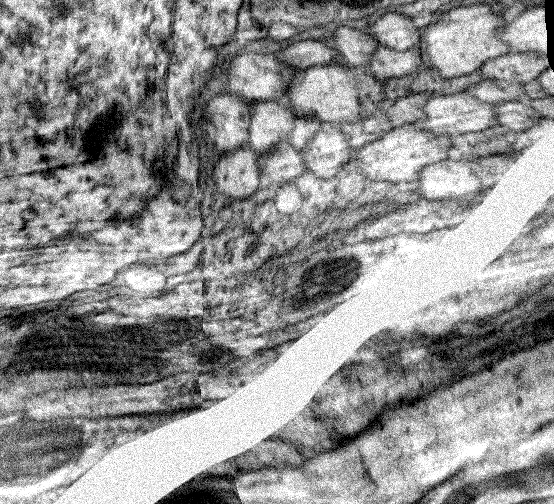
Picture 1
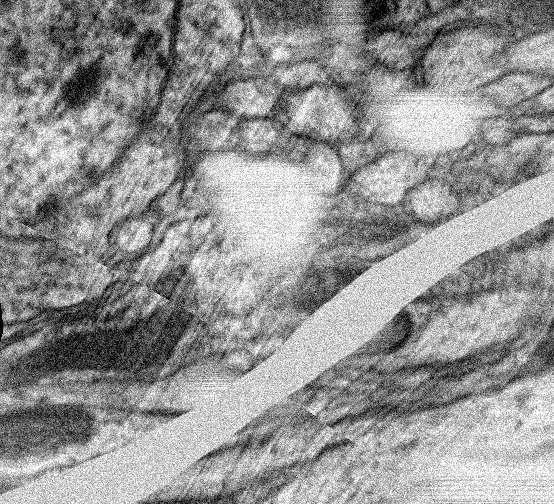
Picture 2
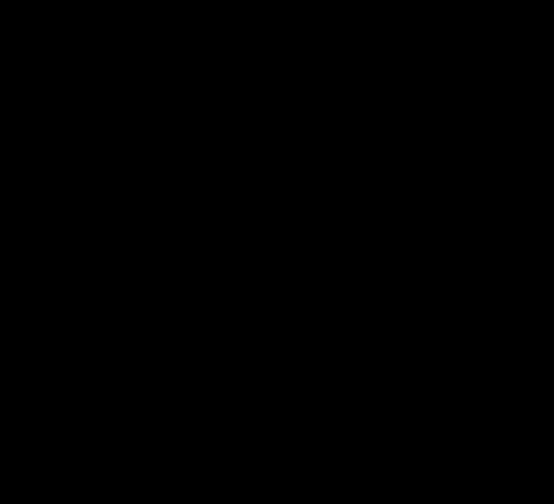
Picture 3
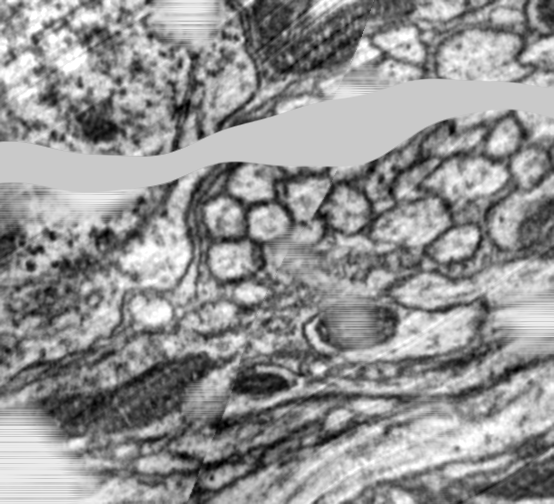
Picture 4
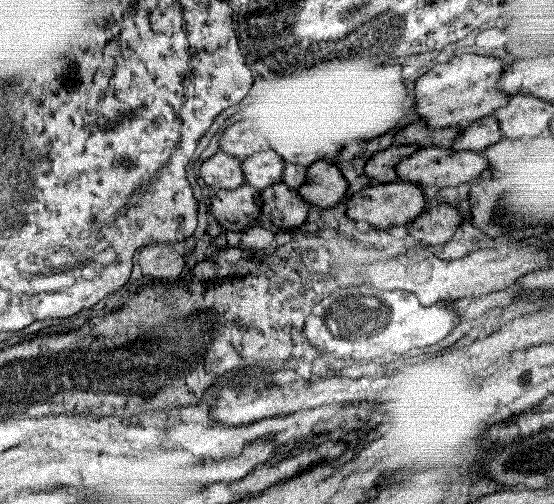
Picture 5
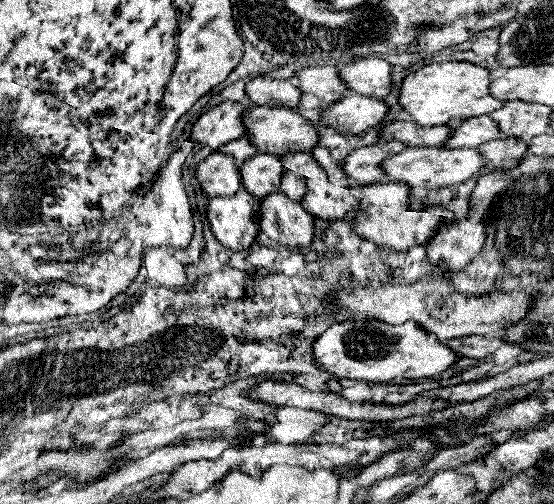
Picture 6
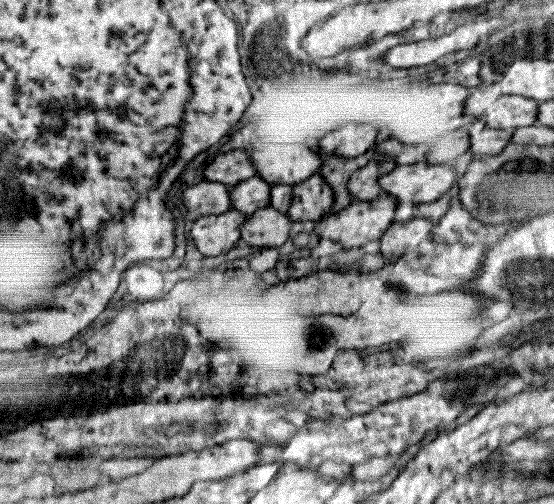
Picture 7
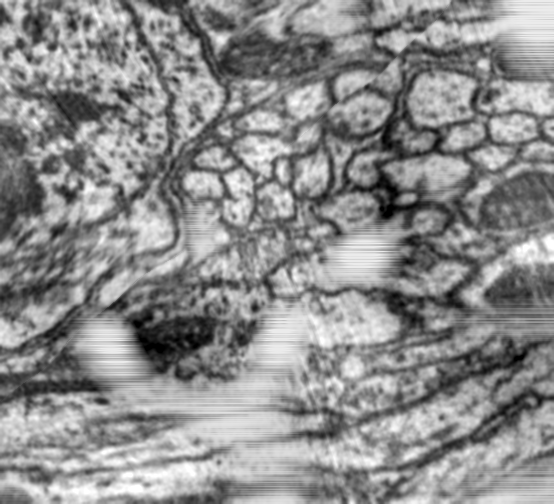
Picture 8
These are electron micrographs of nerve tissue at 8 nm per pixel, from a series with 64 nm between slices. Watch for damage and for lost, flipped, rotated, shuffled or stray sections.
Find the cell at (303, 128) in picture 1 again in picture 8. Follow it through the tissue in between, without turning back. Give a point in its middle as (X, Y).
(283, 169)

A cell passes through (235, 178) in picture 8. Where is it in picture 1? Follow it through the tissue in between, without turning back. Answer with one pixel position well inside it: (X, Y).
(270, 123)

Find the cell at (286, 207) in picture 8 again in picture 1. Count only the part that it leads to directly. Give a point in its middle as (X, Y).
(286, 163)

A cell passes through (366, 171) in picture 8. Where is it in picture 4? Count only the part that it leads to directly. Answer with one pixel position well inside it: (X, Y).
(407, 188)

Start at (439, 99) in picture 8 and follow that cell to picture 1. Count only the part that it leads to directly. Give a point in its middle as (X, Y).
(463, 41)

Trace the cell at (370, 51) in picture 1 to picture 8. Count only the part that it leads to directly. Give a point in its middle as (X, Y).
(307, 102)

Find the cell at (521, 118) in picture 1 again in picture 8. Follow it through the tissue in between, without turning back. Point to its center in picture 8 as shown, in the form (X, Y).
(494, 156)

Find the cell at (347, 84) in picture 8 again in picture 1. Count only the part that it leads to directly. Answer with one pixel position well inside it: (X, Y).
(397, 31)

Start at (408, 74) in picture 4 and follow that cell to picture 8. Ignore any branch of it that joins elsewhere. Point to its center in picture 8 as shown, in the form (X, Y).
(365, 112)

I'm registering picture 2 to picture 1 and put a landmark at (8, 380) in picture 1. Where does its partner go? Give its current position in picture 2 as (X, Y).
(39, 373)

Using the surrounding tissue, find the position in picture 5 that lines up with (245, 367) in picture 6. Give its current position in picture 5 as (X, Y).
(235, 368)

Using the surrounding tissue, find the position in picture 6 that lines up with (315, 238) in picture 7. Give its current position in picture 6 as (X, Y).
(344, 238)

